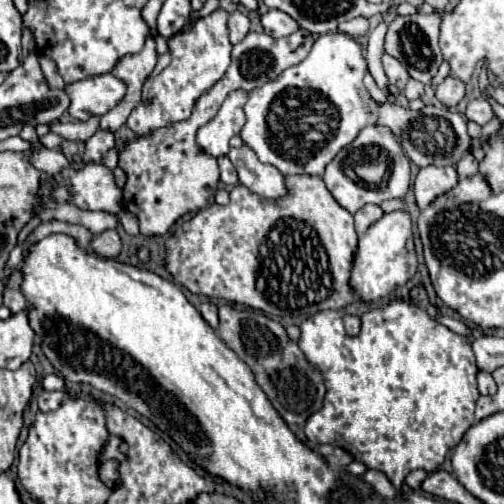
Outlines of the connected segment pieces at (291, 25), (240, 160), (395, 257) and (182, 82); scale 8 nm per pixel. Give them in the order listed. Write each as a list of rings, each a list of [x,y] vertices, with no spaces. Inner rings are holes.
[[[268,10],[262,16],[262,26],[264,26],[264,32],[268,32],[274,38],[288,36],[300,28],[286,12],[280,12],[280,10]]]
[[[248,146],[230,148],[228,158],[238,172],[240,184],[250,188],[258,196],[274,200],[286,194],[286,186],[280,170],[274,168],[272,164],[262,164]]]
[[[408,212],[384,214],[376,224],[368,228],[364,238],[358,238],[358,250],[352,262],[350,286],[358,300],[376,302],[388,298],[398,286],[404,286],[416,274],[416,252],[414,236]]]
[[[218,8],[210,16],[200,18],[192,30],[172,36],[170,40],[170,52],[172,52],[172,64],[164,68],[158,76],[148,78],[142,88],[142,104],[138,104],[130,118],[128,126],[140,134],[148,136],[148,132],[154,132],[156,128],[164,128],[168,124],[176,124],[180,120],[188,120],[192,114],[192,104],[216,84],[216,80],[224,78],[224,72],[230,64],[230,52],[232,44],[228,40],[228,28],[226,28],[228,12]],[[150,100],[150,102],[146,102]]]

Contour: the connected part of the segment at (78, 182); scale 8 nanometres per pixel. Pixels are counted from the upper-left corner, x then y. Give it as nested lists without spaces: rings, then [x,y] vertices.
[[[86,164],[82,170],[70,170],[66,184],[72,188],[70,202],[82,210],[94,212],[112,212],[122,210],[122,190],[116,188],[112,172],[102,164]]]

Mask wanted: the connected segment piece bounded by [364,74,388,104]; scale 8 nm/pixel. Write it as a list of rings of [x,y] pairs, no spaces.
[[[366,74],[364,84],[366,84],[366,88],[368,88],[370,96],[372,96],[376,102],[380,102],[380,104],[386,104],[386,102],[388,102],[388,94],[376,86],[376,82],[374,82],[374,78],[372,78],[370,74]]]

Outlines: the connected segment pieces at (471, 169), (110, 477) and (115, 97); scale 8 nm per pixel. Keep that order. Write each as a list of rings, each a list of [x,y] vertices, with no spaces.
[[[466,152],[460,158],[460,162],[458,162],[456,168],[458,168],[458,176],[472,176],[472,174],[478,172],[478,160],[470,152]]]
[[[106,460],[106,462],[102,462],[102,464],[100,464],[100,468],[98,468],[100,480],[102,480],[108,488],[112,488],[112,486],[118,482],[116,466],[118,466],[118,462],[116,462],[116,460]]]
[[[114,74],[92,76],[68,84],[66,88],[70,90],[70,98],[72,98],[68,112],[82,122],[86,122],[92,116],[104,116],[106,112],[116,108],[128,90],[126,82],[116,78]]]

